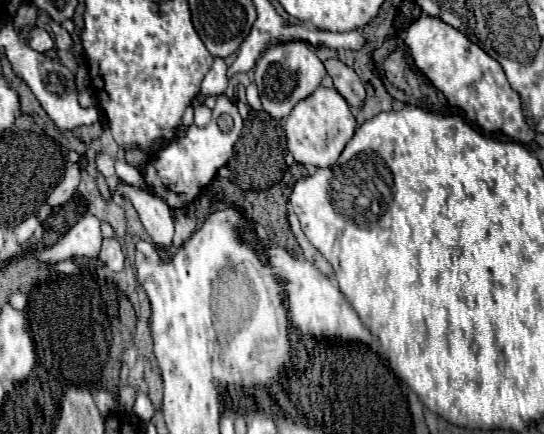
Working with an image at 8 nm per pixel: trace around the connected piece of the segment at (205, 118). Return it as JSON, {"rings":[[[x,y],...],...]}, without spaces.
{"rings":[[[200,105],[194,109],[194,125],[196,127],[206,127],[210,123],[210,115],[212,111],[206,105]]]}

